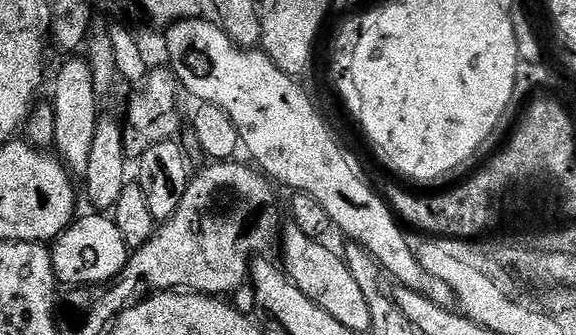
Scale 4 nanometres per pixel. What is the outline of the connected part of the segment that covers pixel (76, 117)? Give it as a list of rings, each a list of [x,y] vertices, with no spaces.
[[[74,56],[63,64],[54,80],[54,111],[56,112],[56,140],[53,149],[75,179],[85,179],[88,159],[92,153],[92,139],[96,136],[96,124],[100,117],[100,97],[93,91],[92,68],[81,57]]]

